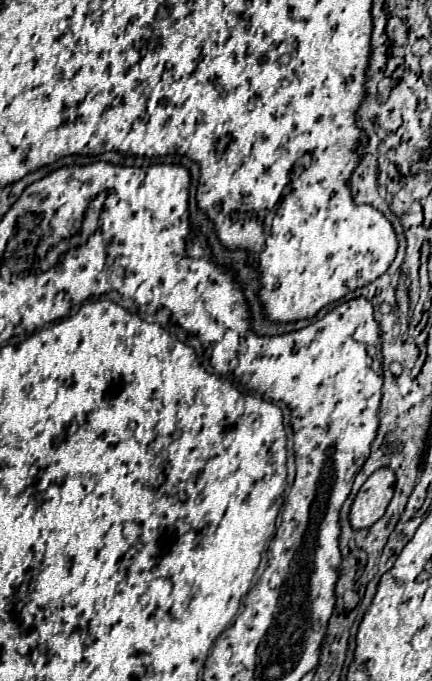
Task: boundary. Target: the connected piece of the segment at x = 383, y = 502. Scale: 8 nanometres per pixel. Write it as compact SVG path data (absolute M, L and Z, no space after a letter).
M380 468L376 470L360 488L352 510L350 510L350 524L352 528L370 528L374 522L378 522L386 506L392 500L394 494L394 484L396 484L396 474L390 468Z

